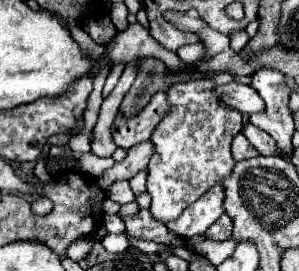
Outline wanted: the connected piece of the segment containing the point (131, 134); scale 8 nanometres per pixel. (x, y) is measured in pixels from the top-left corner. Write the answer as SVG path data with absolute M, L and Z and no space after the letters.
M158 91L138 115L126 117L118 113L112 123L112 141L116 143L116 147L122 147L126 151L142 141L148 141L154 127L160 123L166 111L168 111L166 93Z

